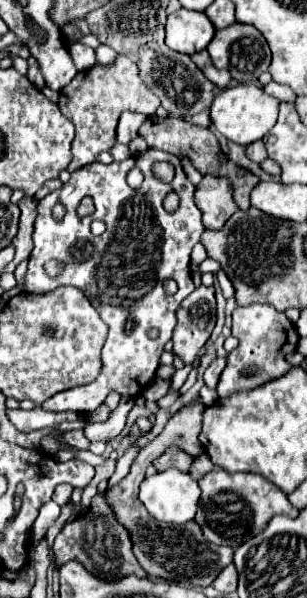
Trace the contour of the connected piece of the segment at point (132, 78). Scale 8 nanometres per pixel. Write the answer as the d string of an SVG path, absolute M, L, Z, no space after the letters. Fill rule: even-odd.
M117 55L111 65L93 65L91 69L79 71L77 77L59 93L59 109L75 125L73 161L67 171L77 171L79 167L93 163L99 153L109 151L115 145L115 129L123 111L135 111L151 117L157 107L159 99L143 85L137 65L133 65L125 55Z

